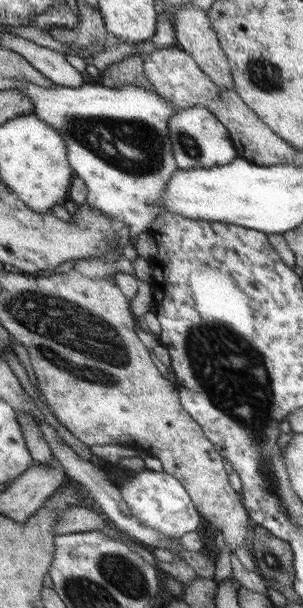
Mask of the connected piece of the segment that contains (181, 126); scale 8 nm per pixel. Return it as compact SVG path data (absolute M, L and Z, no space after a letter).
M201 105L178 109L171 115L171 142L174 144L174 157L178 168L207 168L229 164L238 157L238 150L230 137L230 130L211 113L211 110Z

